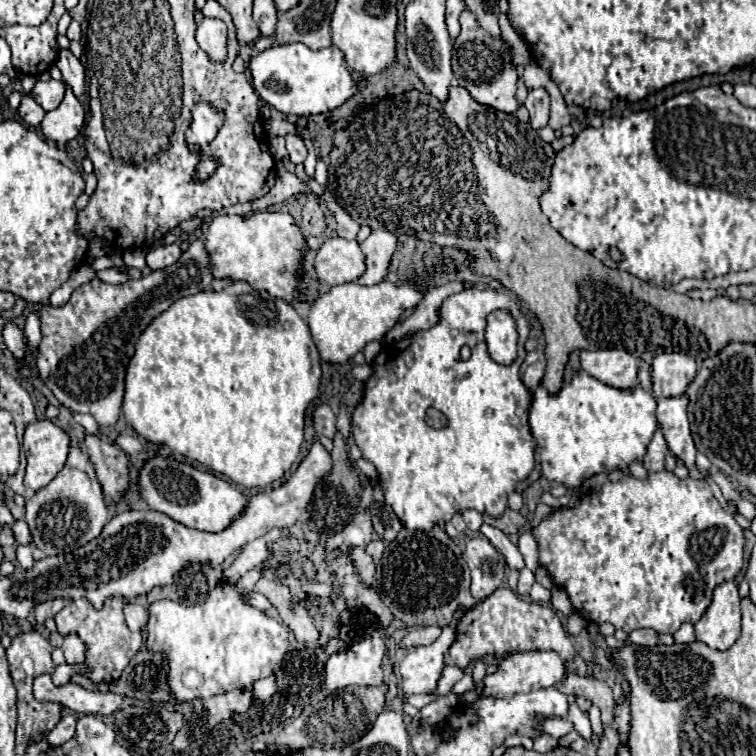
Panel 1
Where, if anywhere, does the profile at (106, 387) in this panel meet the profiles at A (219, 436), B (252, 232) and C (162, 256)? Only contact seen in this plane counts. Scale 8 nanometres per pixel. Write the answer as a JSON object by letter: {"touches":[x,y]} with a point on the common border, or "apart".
{"A":{"touches":[139,337]},"B":{"touches":[209,256]},"C":{"touches":[167,266]}}

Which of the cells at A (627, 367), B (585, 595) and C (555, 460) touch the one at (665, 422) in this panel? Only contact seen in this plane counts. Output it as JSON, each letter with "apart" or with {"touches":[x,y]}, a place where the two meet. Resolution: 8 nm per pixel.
{"A":"apart","B":{"touches":[694,478]},"C":{"touches":[656,413]}}

